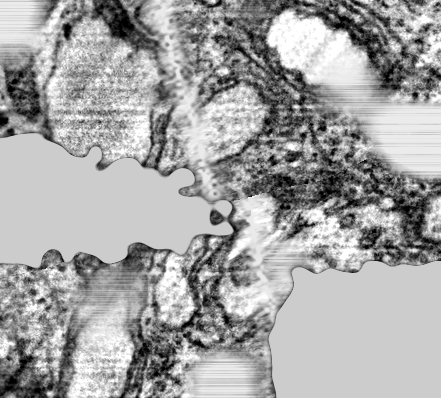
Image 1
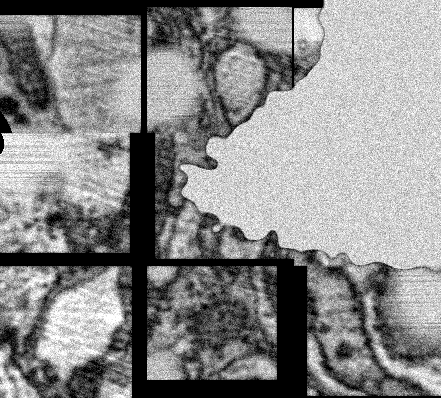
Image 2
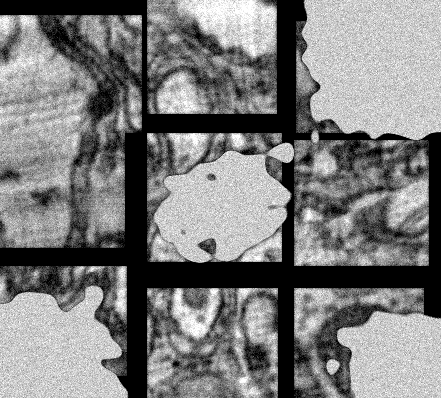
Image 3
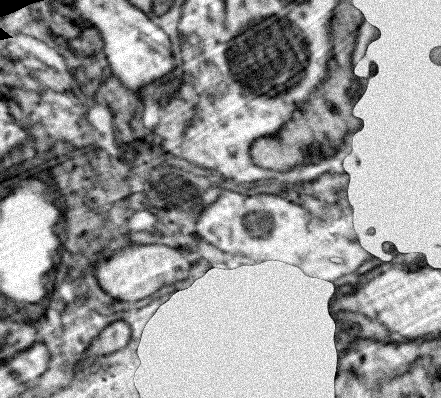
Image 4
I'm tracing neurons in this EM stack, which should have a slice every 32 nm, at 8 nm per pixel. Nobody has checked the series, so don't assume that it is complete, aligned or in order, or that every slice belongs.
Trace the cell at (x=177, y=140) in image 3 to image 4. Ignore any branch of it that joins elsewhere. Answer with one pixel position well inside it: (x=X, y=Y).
(x=139, y=270)

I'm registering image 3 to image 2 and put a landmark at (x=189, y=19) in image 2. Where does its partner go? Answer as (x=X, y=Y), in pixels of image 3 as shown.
(x=135, y=78)

